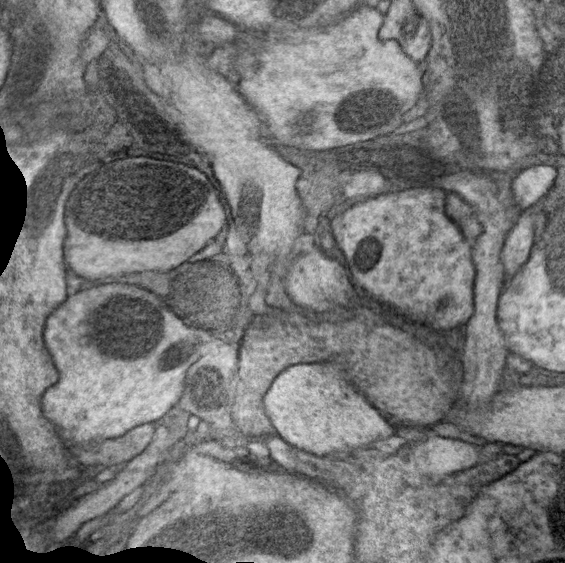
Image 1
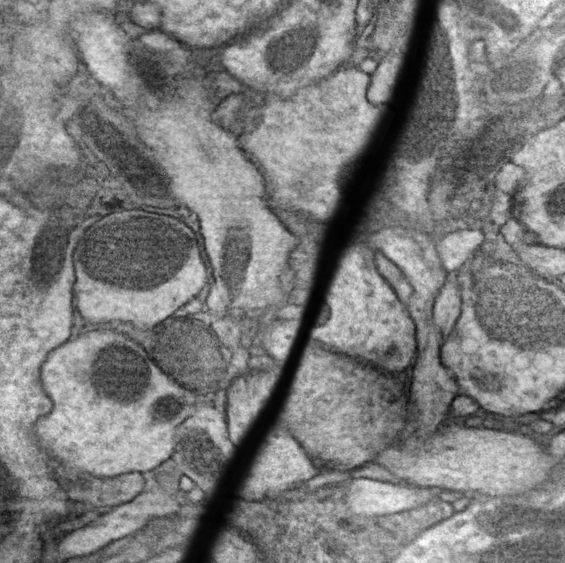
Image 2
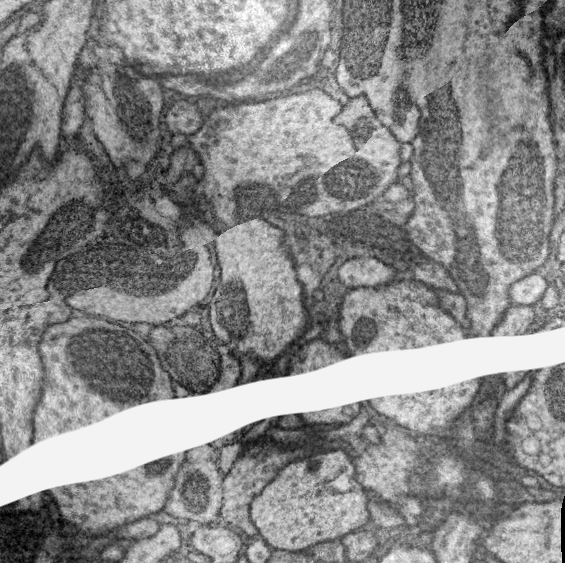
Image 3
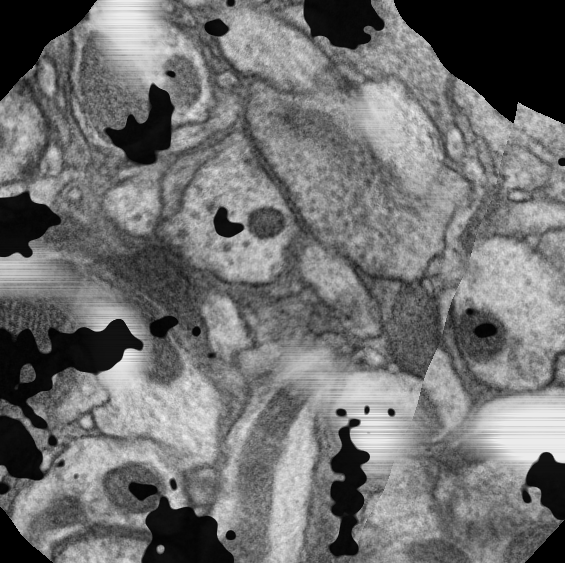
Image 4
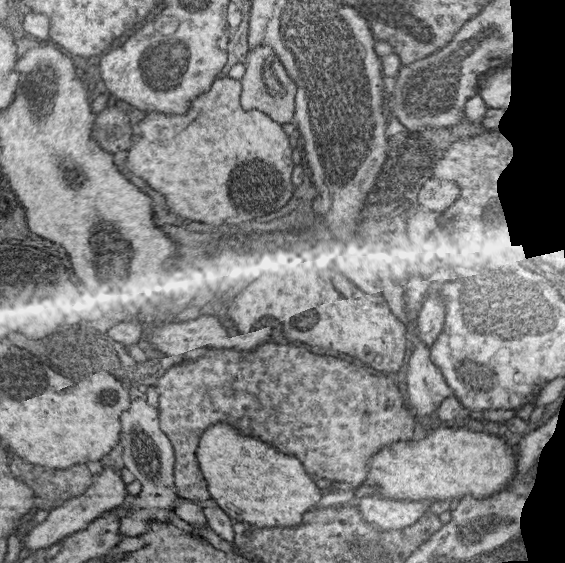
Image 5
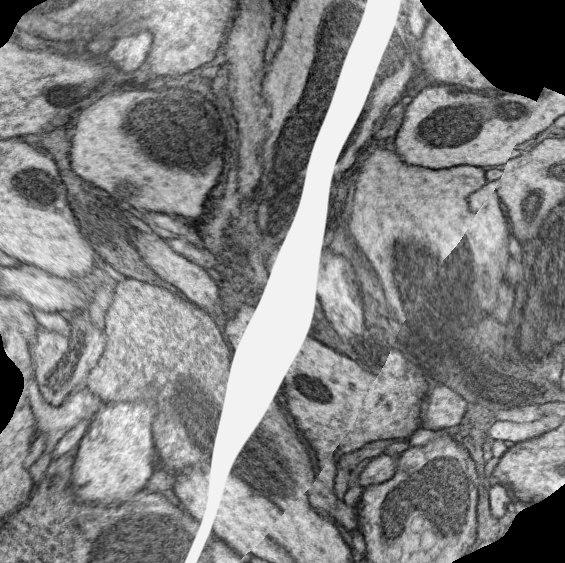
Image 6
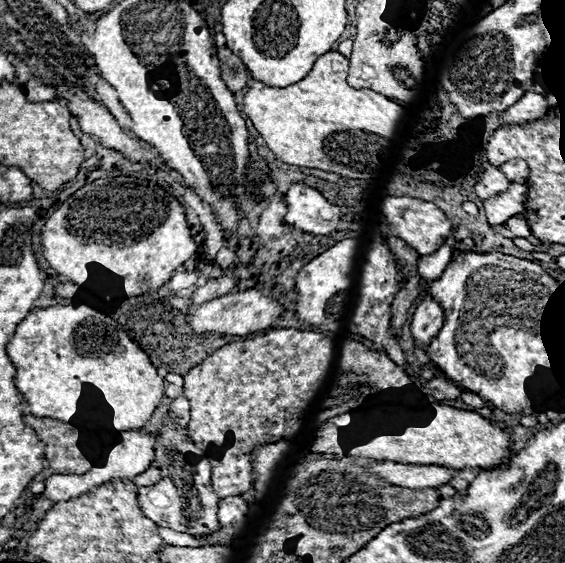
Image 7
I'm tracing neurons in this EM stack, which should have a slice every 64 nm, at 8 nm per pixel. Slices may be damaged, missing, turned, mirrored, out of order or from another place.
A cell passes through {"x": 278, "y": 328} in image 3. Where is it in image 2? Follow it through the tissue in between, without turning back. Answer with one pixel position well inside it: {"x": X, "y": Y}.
{"x": 247, "y": 245}

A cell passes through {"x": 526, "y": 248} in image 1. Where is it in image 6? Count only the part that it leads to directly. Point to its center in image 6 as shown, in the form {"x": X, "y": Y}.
{"x": 381, "y": 468}

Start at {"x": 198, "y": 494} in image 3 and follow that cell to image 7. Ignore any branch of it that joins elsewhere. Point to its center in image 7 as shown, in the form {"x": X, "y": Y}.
{"x": 186, "y": 506}

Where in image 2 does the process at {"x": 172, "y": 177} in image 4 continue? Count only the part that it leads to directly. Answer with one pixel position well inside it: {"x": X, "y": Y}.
{"x": 386, "y": 269}

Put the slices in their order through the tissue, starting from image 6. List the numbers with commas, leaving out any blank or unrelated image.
6, 7, 4, 5, 2, 1, 3

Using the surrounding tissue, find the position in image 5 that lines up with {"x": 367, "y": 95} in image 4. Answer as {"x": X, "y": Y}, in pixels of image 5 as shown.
{"x": 308, "y": 492}

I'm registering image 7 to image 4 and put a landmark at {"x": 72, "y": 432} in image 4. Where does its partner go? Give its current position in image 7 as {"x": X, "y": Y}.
{"x": 350, "y": 30}

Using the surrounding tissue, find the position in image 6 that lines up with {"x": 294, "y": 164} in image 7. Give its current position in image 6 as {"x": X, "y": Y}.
{"x": 352, "y": 238}

